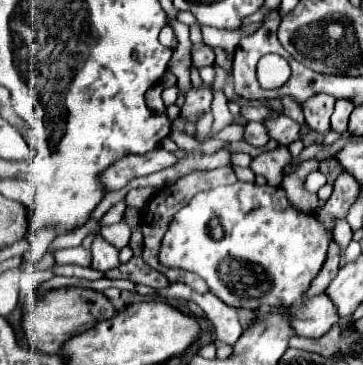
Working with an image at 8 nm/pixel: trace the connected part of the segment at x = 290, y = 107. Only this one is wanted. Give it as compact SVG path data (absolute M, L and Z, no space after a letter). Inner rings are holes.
M284 96L284 98L280 98L280 102L284 104L284 110L282 110L282 114L286 114L286 116L290 116L292 120L296 120L304 130L308 130L308 126L306 126L306 120L304 120L304 116L302 116L302 112L300 112L300 106L294 102L294 98L290 98L290 96Z

